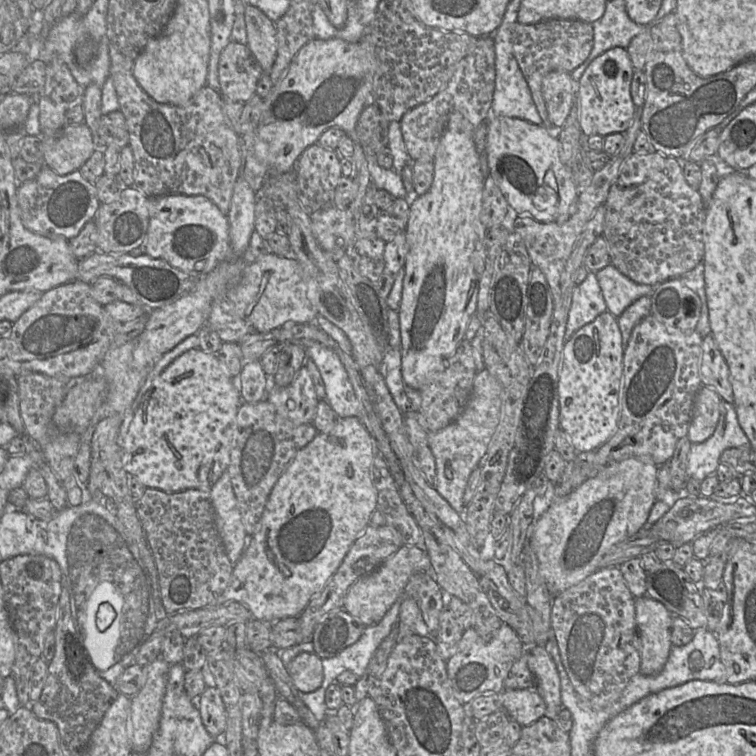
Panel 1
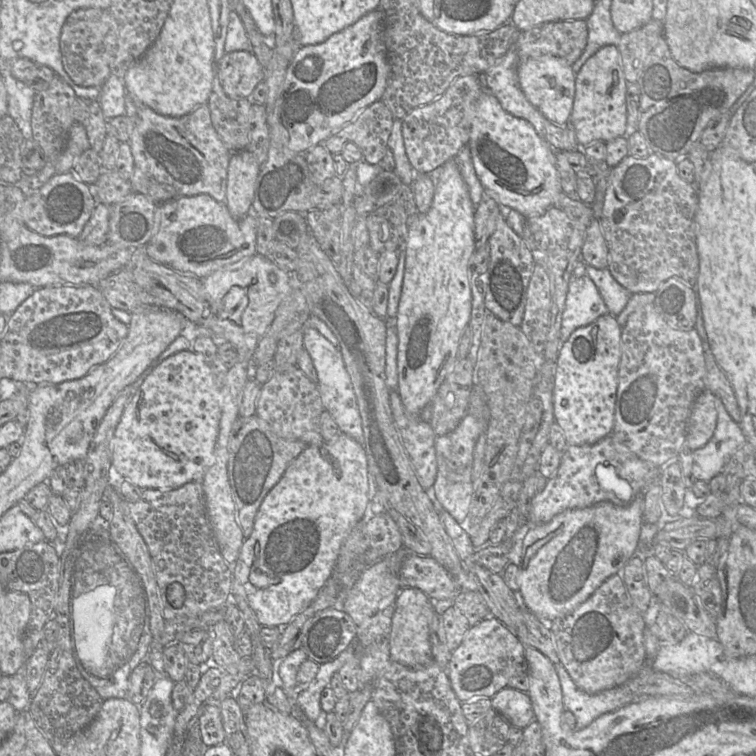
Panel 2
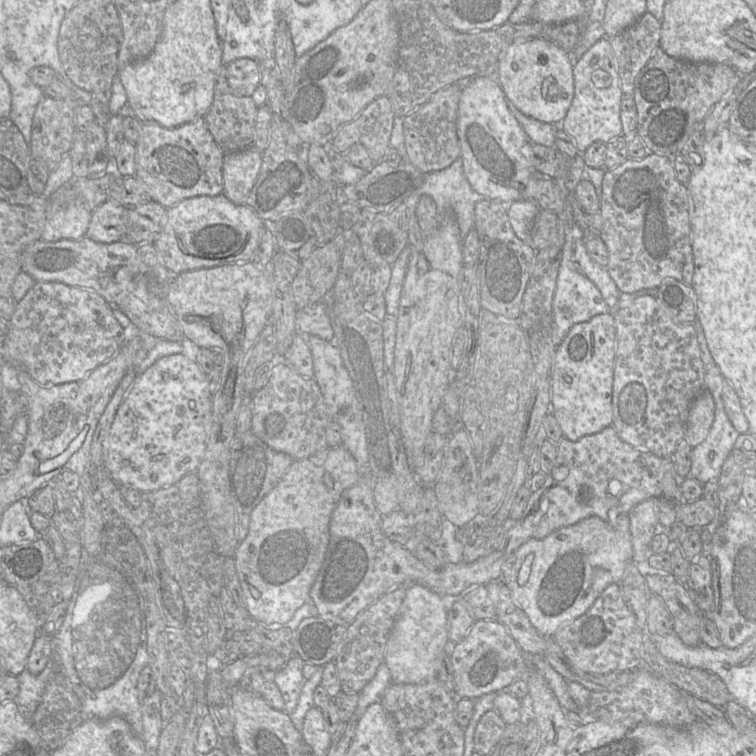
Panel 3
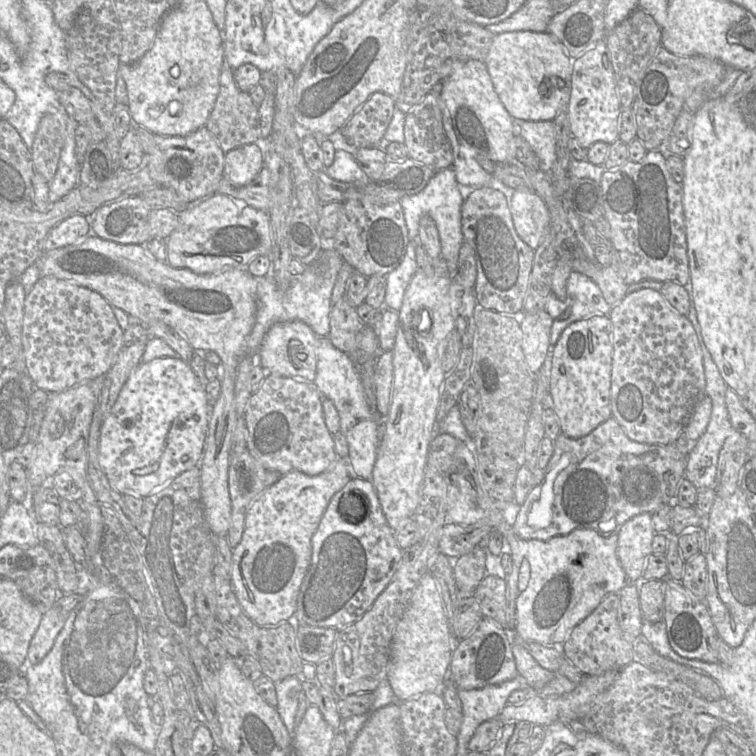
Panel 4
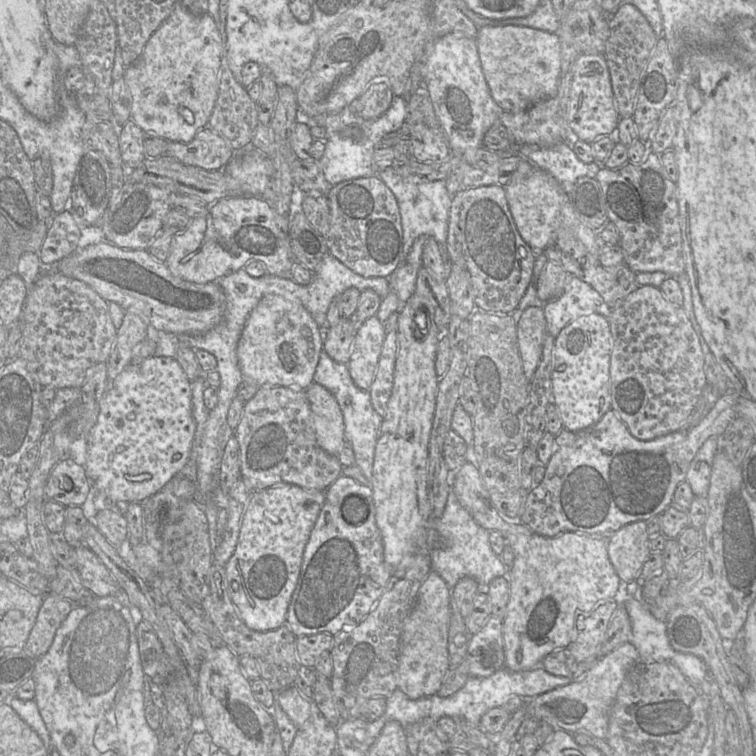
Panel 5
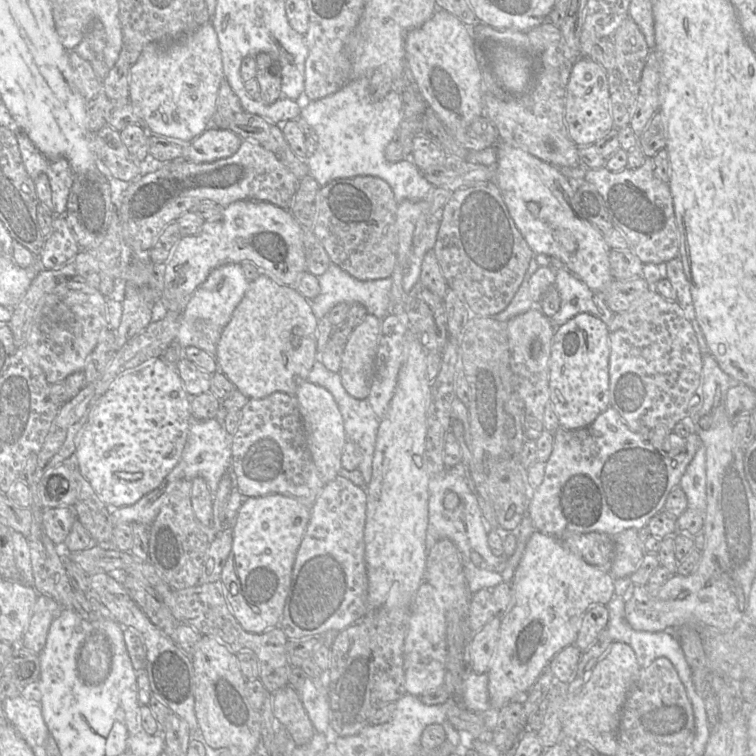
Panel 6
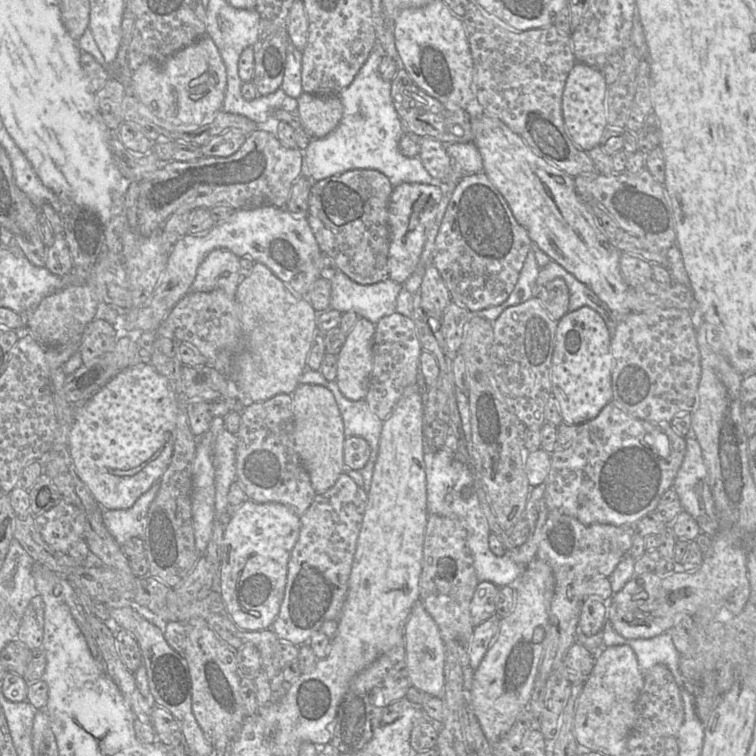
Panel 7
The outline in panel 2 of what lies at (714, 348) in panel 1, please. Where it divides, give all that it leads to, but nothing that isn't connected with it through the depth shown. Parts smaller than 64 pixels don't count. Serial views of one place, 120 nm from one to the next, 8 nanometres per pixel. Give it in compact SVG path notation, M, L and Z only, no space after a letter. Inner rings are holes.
M708 349L705 351L705 366L705 390L720 398L731 418L740 424L740 409L732 385Z

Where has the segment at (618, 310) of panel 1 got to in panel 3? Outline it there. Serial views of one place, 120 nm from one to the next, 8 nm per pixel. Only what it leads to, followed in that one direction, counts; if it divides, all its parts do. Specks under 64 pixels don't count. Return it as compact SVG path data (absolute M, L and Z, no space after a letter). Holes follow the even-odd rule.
M577 239L575 242L575 262L579 264L583 274L596 285L612 311L621 292L611 278L607 267L597 264L590 258L584 239Z

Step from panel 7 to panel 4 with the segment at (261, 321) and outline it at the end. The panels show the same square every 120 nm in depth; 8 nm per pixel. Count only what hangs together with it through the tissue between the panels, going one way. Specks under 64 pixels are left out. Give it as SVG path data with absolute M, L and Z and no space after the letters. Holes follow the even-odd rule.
M287 321L274 324L266 333L257 351L257 362L267 374L314 382L317 366L318 336L302 321Z

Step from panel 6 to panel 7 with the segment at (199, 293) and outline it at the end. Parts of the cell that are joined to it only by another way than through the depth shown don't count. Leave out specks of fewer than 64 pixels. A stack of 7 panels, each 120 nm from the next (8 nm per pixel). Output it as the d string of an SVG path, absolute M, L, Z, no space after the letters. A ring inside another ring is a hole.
M212 250L199 265L190 291L210 292L223 289L229 297L235 297L242 279L239 259L240 257L230 250Z

